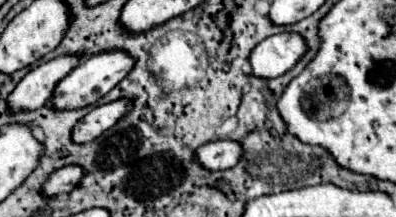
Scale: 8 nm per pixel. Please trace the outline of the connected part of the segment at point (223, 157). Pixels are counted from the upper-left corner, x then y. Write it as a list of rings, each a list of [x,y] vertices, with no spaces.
[[[215,140],[215,142],[203,144],[203,148],[199,148],[197,160],[199,160],[199,164],[203,164],[205,168],[211,168],[213,172],[227,170],[239,162],[243,152],[245,152],[243,144],[237,140]]]

